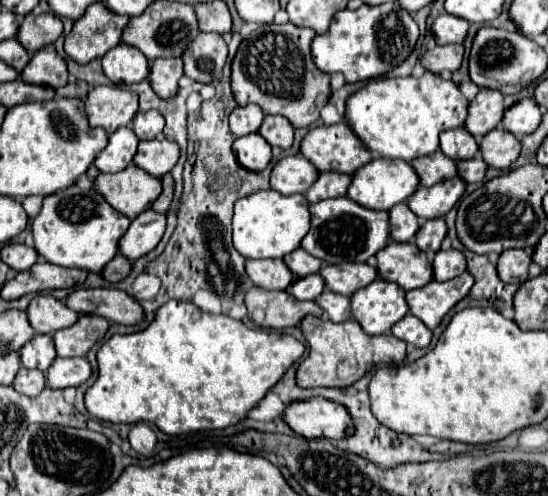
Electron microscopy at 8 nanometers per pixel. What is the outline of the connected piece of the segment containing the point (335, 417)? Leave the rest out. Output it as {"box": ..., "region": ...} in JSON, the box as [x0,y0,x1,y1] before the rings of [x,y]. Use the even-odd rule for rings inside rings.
{"box":[284,398,354,440],"region":[[[312,398],[288,404],[284,422],[304,438],[328,438],[342,440],[354,434],[352,418],[348,410],[332,400]]]}

